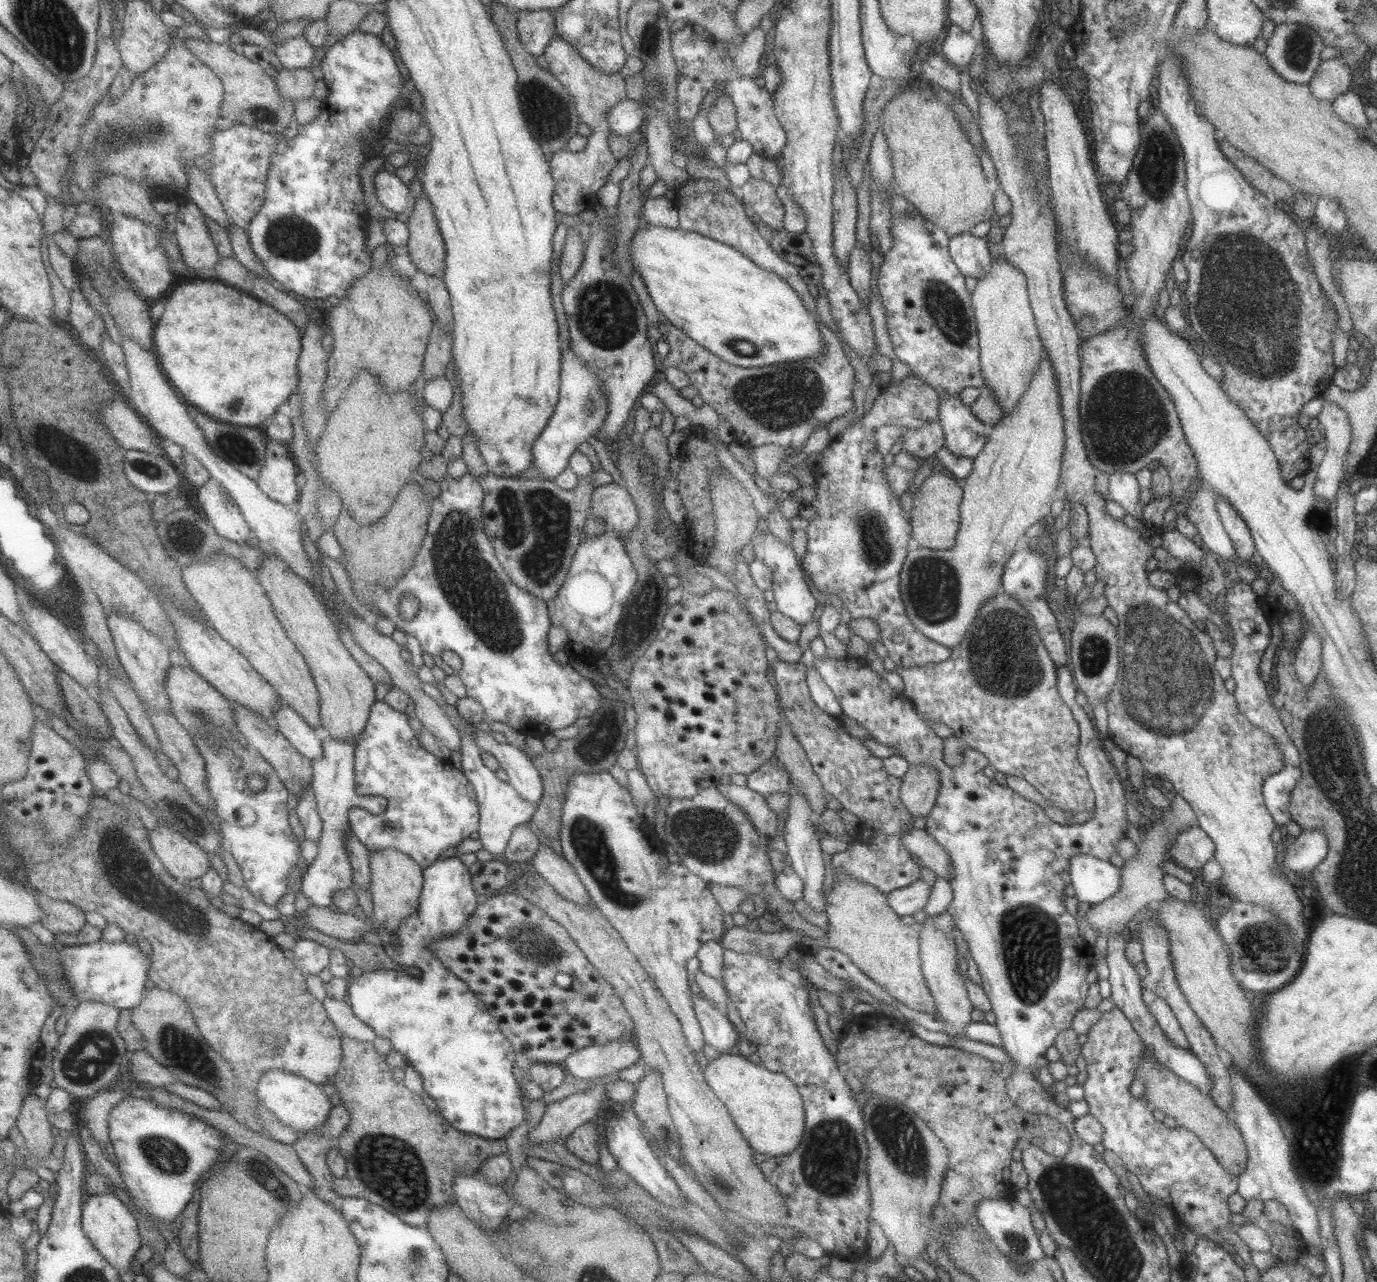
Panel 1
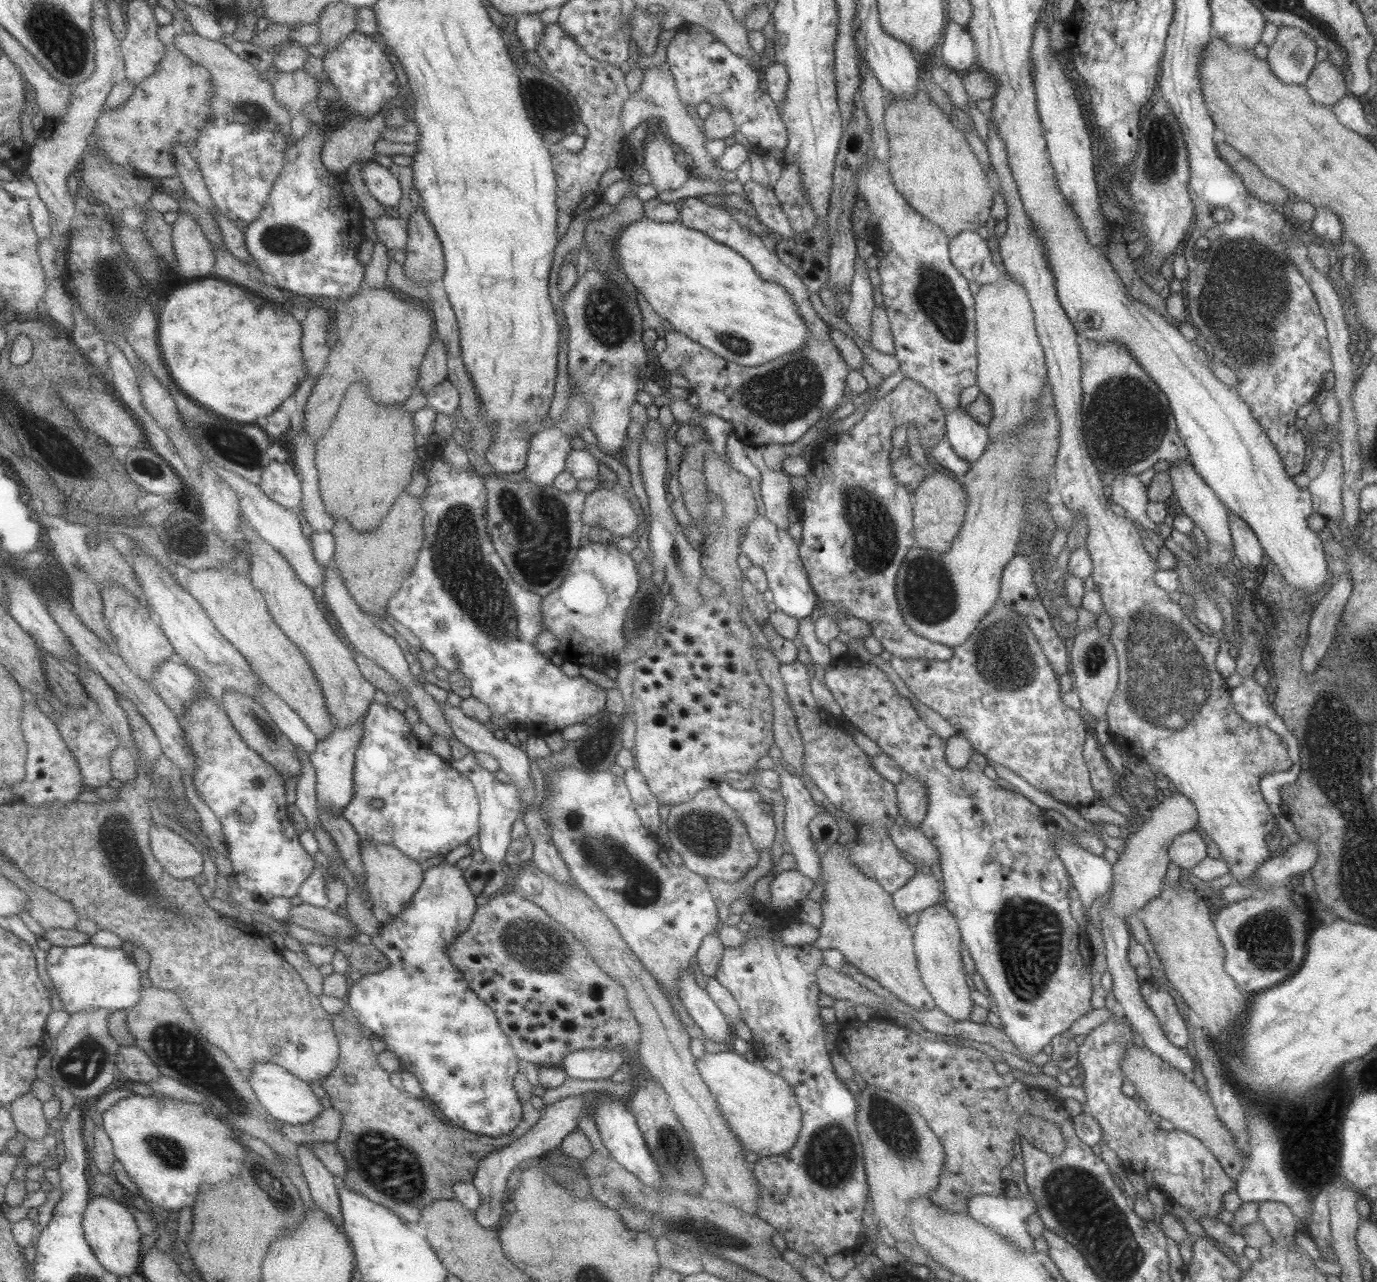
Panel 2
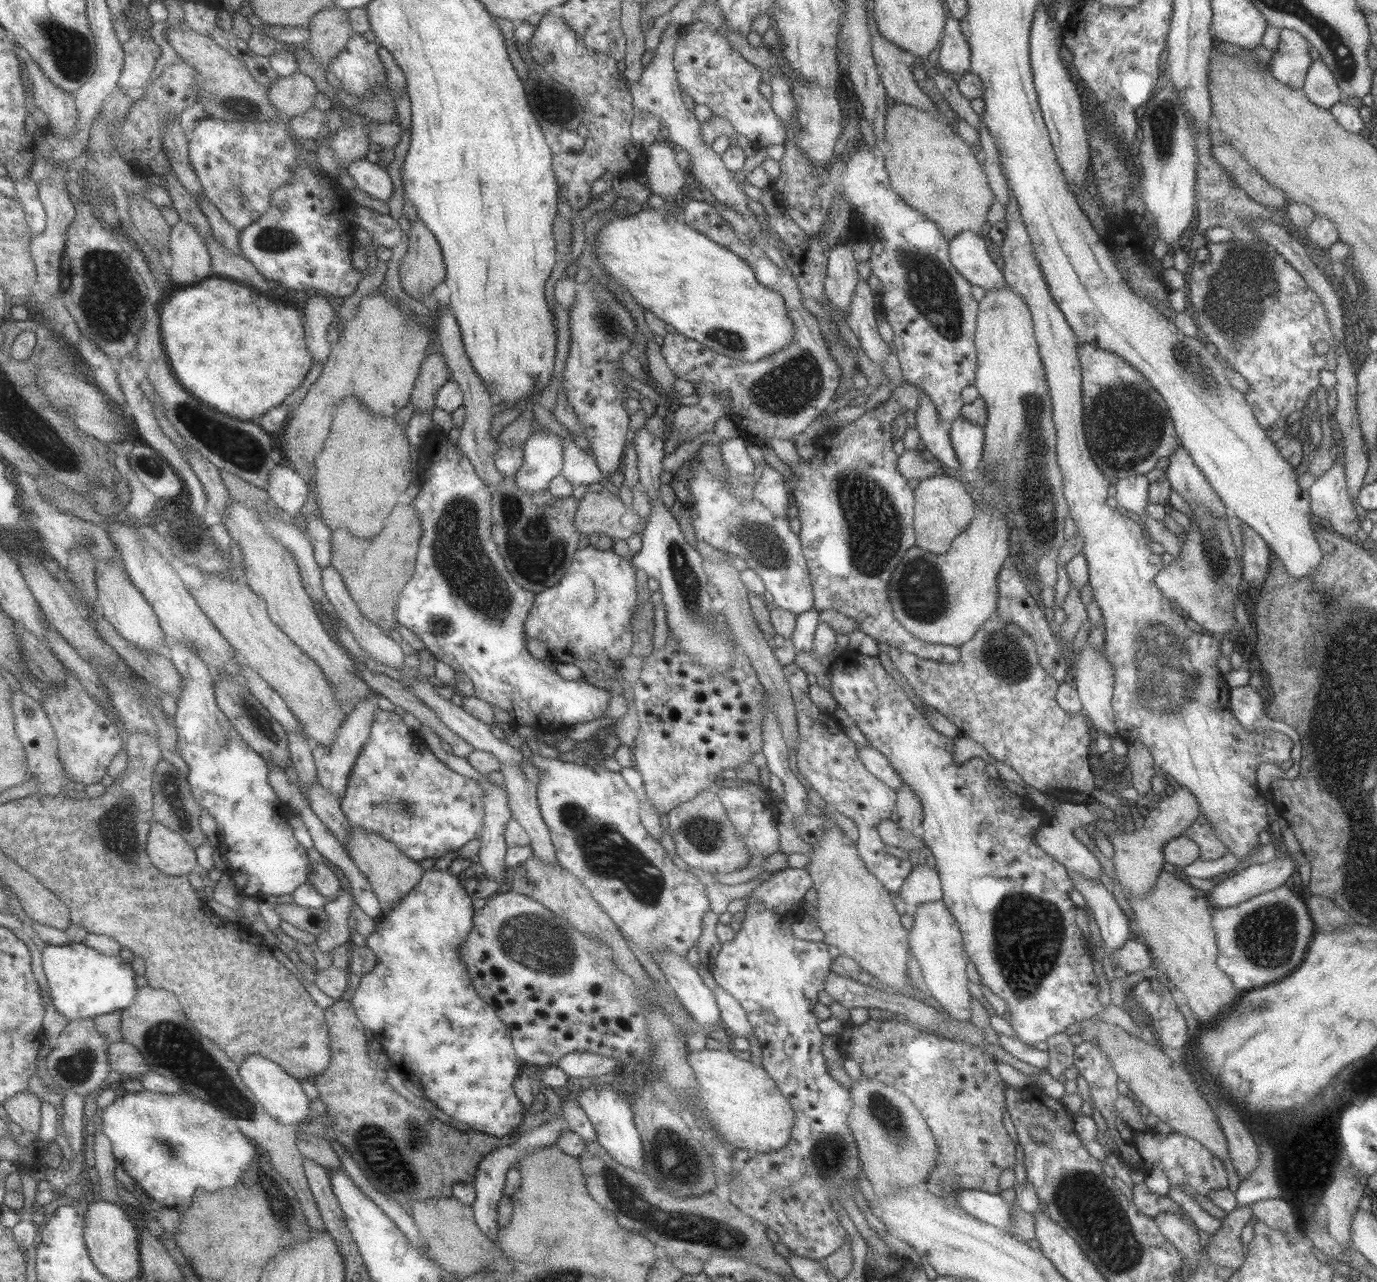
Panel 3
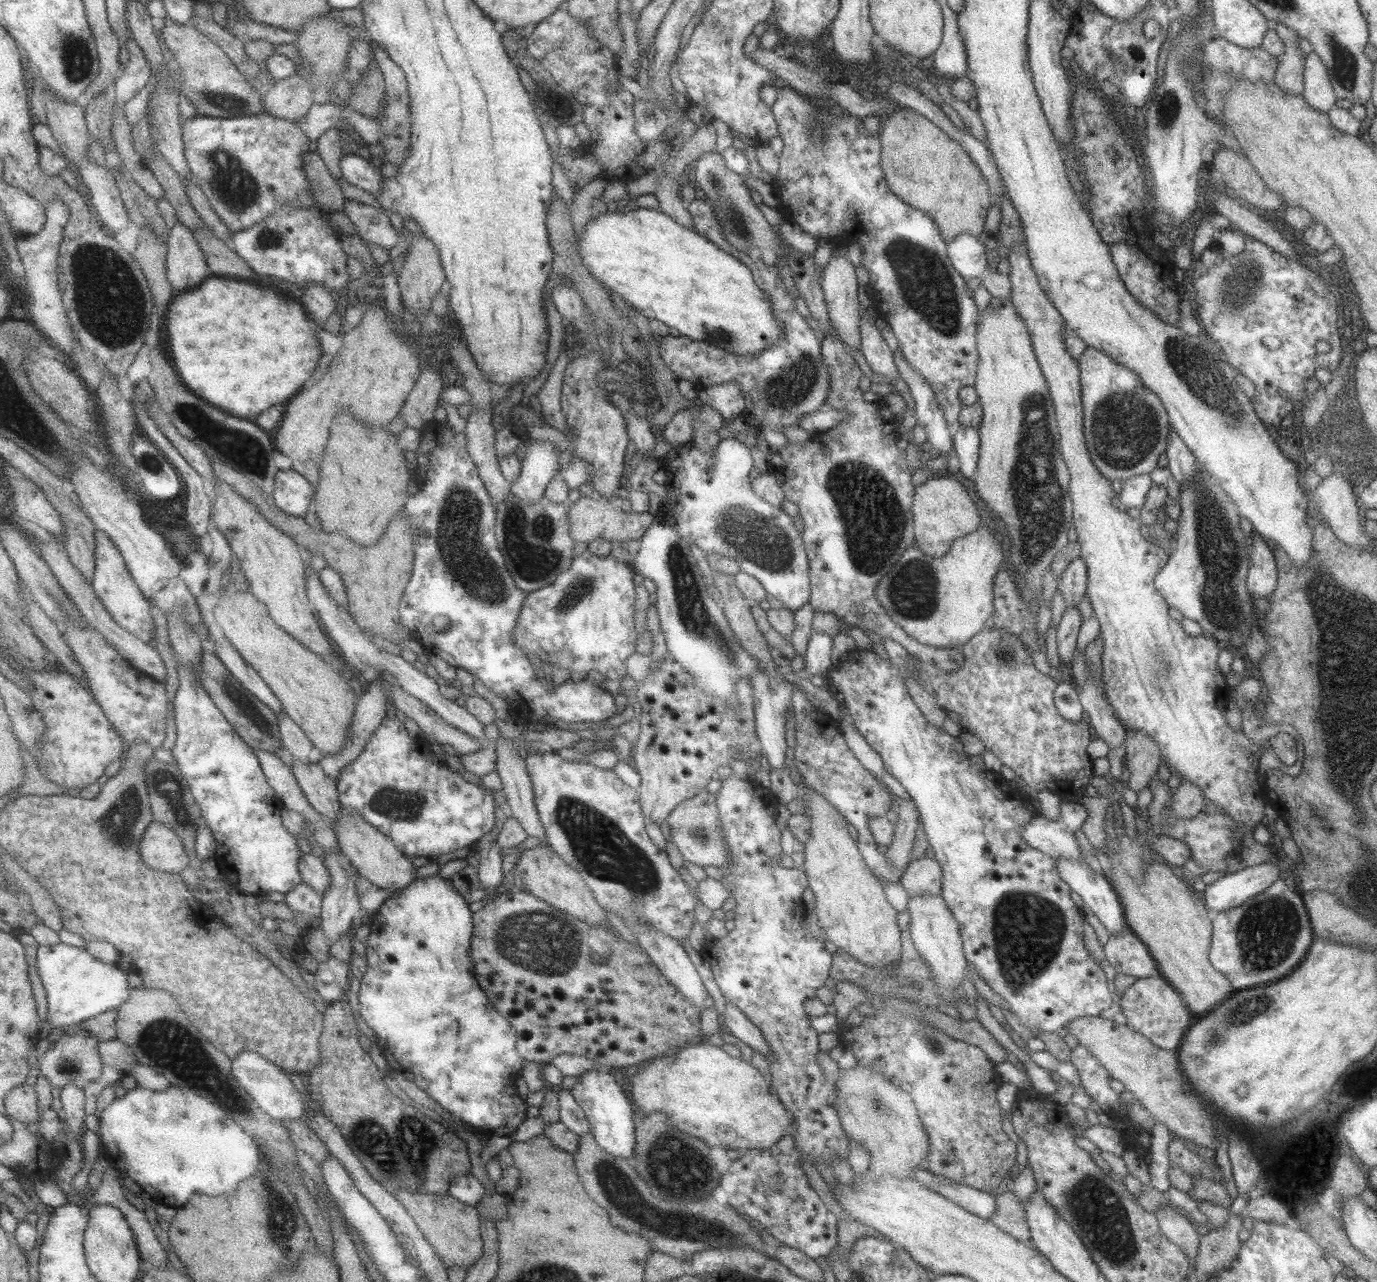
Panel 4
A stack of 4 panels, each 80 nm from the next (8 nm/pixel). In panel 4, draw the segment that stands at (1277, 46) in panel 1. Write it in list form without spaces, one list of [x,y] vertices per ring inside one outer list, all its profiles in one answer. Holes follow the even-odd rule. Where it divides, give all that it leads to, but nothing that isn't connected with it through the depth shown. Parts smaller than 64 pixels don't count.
[[[1271,23],[1270,28],[1283,40],[1283,46],[1285,46],[1283,55],[1276,58],[1278,67],[1273,83],[1284,94],[1299,96],[1304,89],[1302,74],[1303,60],[1305,60],[1305,54],[1298,48],[1300,37],[1294,30],[1286,28],[1283,24]]]

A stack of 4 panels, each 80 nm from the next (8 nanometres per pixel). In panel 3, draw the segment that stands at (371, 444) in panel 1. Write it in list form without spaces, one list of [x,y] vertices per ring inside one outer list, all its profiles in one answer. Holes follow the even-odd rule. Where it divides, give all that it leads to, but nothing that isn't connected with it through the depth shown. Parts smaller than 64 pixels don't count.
[[[353,396],[345,399],[338,410],[333,434],[316,461],[320,516],[333,531],[347,528],[357,539],[373,539],[387,524],[393,508],[404,502],[401,496],[413,484],[416,443],[404,434],[405,428],[395,423],[393,417],[377,418]]]

